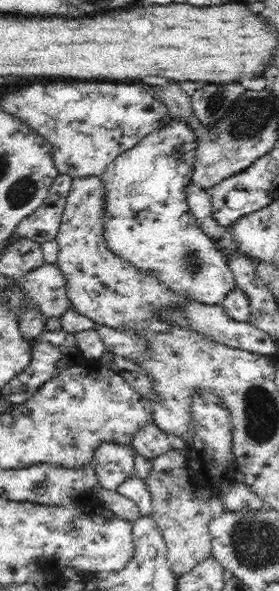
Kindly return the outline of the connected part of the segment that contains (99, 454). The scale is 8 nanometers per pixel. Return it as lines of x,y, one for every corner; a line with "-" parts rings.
102,442
95,451
94,468
99,487
105,490
117,489
134,474
134,451
132,446

